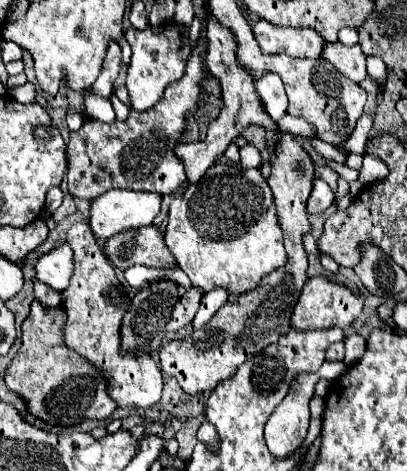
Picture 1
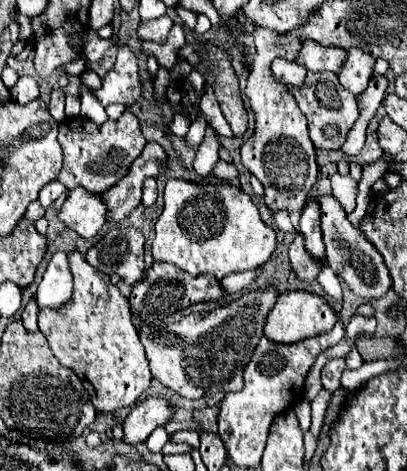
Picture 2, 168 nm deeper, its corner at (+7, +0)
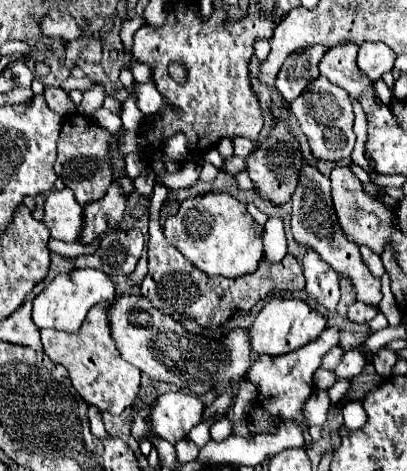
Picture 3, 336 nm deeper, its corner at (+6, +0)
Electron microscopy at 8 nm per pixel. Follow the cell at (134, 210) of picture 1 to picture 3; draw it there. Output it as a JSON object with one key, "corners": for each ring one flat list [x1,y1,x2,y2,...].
{"corners":[[70,188,54,190,44,202,44,218,50,236,64,242,76,242,82,230,82,206,74,200]]}

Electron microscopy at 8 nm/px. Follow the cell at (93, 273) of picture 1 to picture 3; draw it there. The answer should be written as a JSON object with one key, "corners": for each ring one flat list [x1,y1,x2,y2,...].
{"corners":[[106,302,90,308,86,324,76,334,42,330,42,344,48,358,62,364,68,370,72,386,84,398,84,402,94,404,100,412,122,414,138,396,140,390,140,370,122,360,118,348,114,348,110,328,106,322]]}

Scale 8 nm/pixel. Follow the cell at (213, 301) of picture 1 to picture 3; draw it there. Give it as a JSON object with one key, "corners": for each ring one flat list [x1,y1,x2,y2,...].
{"corners":[[272,216,264,224,264,254,268,262,280,262,286,254,284,220,280,216]]}

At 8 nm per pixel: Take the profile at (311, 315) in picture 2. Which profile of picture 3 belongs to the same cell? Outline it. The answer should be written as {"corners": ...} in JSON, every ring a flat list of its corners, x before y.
{"corners":[[272,298,254,318,254,324,250,328,250,346,252,356,280,356,286,352,292,352,314,338,320,336,320,332,326,328,326,318,320,316,316,310,312,310,302,300,286,300,286,298]]}

